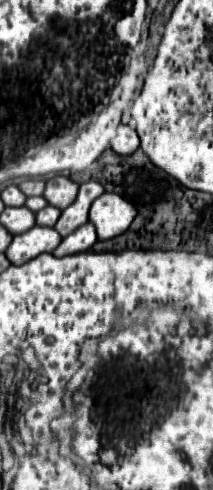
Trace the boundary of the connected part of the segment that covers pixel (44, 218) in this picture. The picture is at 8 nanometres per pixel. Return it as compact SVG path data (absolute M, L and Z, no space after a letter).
M46 206L40 212L36 212L36 224L38 226L54 226L60 216L60 210L54 206Z

